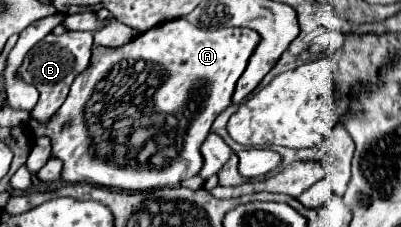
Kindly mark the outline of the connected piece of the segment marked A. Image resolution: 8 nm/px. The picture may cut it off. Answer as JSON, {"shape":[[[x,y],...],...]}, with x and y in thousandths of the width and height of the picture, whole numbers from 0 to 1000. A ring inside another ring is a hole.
{"shape":[[[421,88],[347,150],[312,203],[232,203],[217,308],[187,344],[157,467],[117,537],[77,520],[75,564],[90,604],[122,599],[132,617],[132,687],[157,705],[160,797],[282,819],[317,846],[441,819],[506,740],[496,652],[536,520],[576,458],[586,370],[646,176],[651,159],[621,123],[506,132],[466,88]],[[162,529],[177,529],[177,555],[162,564]]]}

